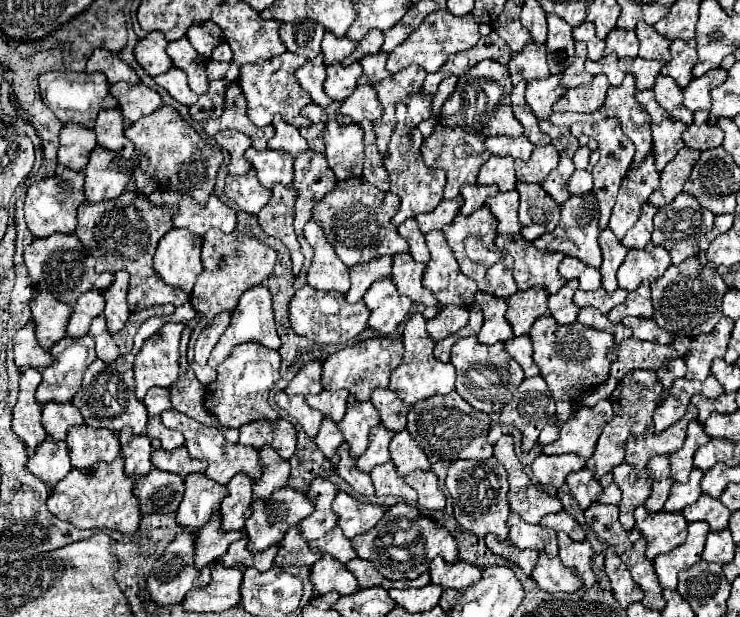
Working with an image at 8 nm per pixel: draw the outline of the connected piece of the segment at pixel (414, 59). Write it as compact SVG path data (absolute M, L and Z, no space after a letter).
M438 10L432 12L424 18L424 22L402 42L398 44L390 56L388 56L388 72L396 74L398 70L410 66L410 64L418 64L422 66L426 72L436 72L452 54L464 52L472 46L476 46L476 42L480 40L480 30L478 30L478 22L474 20L472 14L464 14L464 16L454 16L448 10Z

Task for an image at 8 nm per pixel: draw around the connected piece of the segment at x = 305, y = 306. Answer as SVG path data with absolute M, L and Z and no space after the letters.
M310 286L298 290L290 302L290 324L294 332L306 336L312 342L322 342L322 344L346 344L354 340L368 326L368 316L370 312L364 300L350 304L346 300L346 294L314 290Z

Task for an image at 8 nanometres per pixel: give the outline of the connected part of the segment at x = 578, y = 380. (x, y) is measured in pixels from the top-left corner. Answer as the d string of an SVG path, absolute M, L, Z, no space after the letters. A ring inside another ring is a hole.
M540 316L530 330L530 338L534 342L534 360L540 366L540 374L544 376L548 390L556 400L578 400L580 390L574 384L582 384L584 392L608 380L610 376L608 352L612 350L614 344L612 334L582 326L578 320L562 326L556 324L556 320L550 316Z

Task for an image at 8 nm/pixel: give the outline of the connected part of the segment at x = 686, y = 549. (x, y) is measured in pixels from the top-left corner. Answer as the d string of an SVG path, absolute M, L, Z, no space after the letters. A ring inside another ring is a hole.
M692 522L688 526L688 538L680 548L674 548L668 554L656 556L654 568L656 568L656 576L662 588L674 590L678 584L678 574L700 560L708 530L710 526L706 522Z

